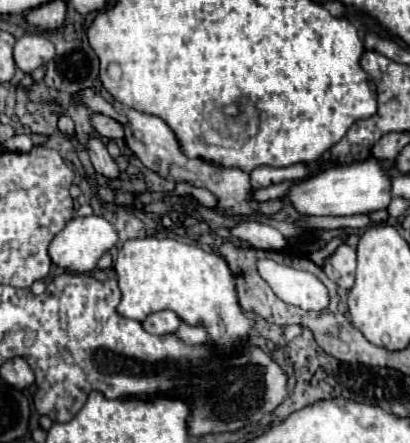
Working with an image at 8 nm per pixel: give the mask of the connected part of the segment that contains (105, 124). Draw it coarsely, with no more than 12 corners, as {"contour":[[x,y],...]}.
{"contour":[[90,115],[94,131],[104,139],[122,139],[122,125],[104,115]]}

